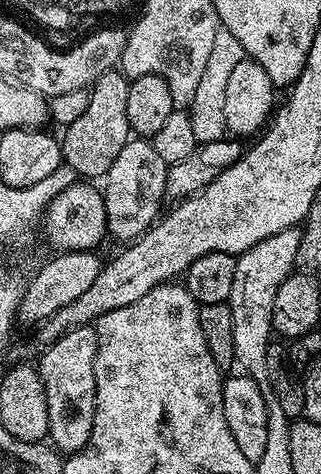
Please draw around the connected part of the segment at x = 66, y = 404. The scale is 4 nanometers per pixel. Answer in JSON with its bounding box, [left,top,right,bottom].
[39,325,97,456]

